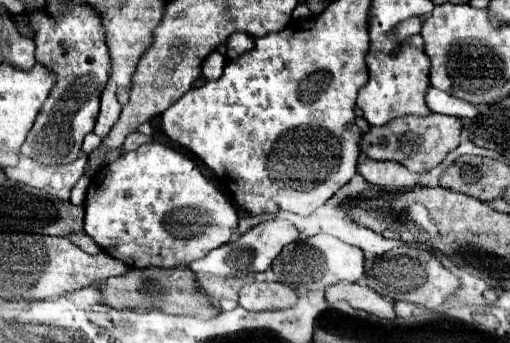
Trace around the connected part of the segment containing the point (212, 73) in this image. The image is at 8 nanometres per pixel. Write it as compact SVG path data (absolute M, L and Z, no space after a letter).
M213 51L209 57L205 57L201 71L207 79L219 79L223 73L223 67L225 67L225 57L219 51Z

